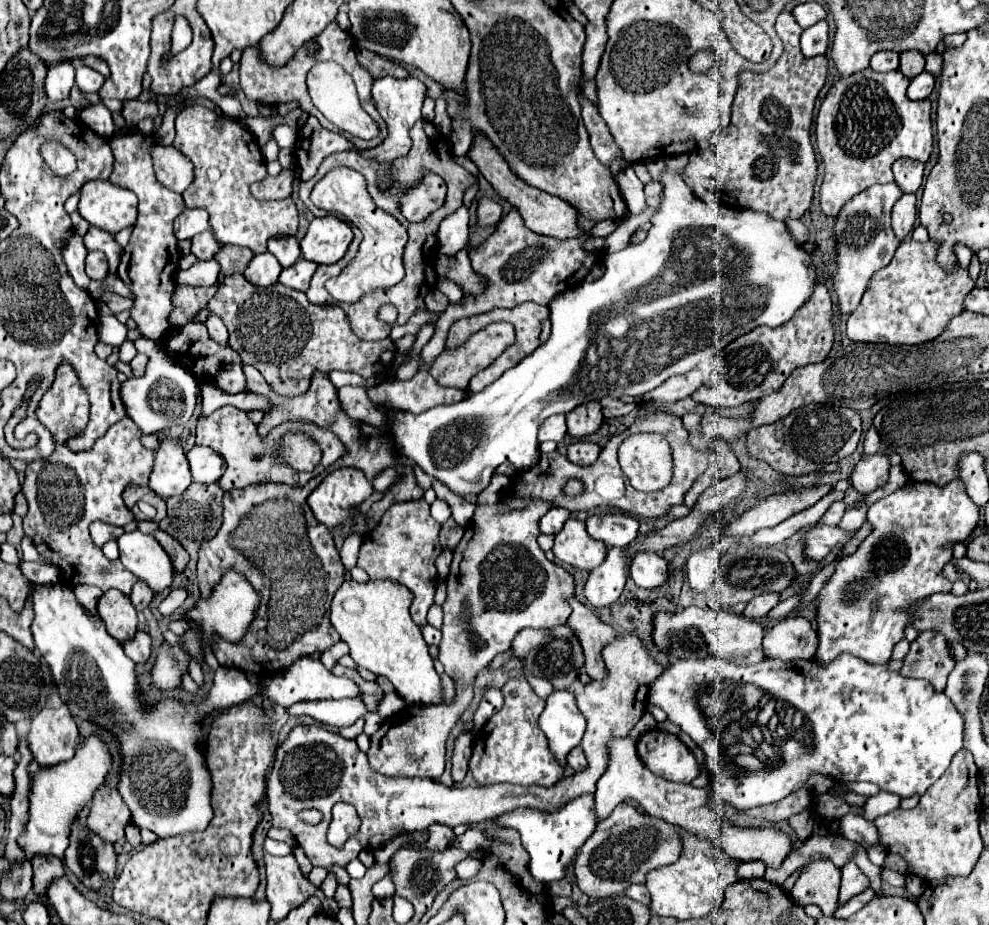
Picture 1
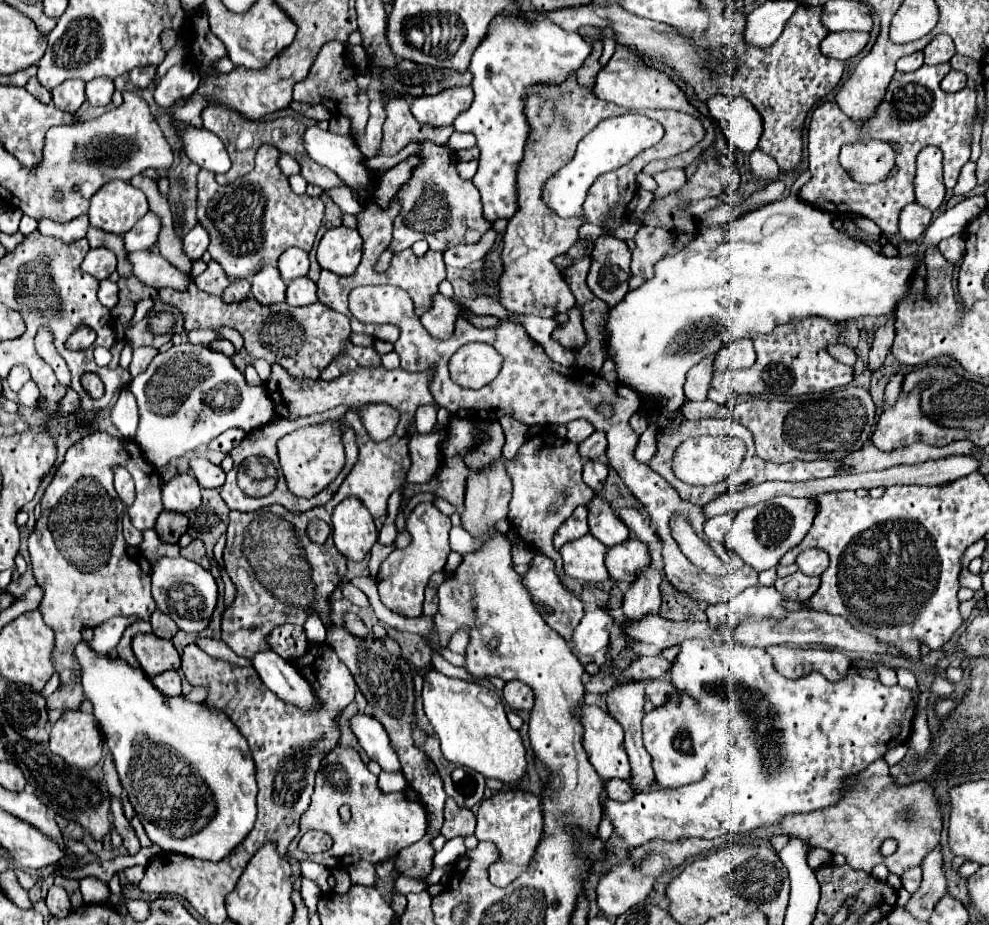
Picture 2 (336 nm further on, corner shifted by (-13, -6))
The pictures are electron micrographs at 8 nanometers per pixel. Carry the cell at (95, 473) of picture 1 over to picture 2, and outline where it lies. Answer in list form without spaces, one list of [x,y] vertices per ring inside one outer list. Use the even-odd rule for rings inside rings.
[[[94,432],[94,434],[90,434],[90,436],[82,438],[82,440],[78,440],[78,442],[66,452],[64,464],[58,468],[58,472],[56,472],[52,484],[48,486],[48,490],[46,490],[44,496],[42,496],[42,514],[40,514],[40,520],[36,522],[34,532],[32,532],[30,538],[28,538],[28,550],[30,550],[30,556],[32,556],[32,572],[34,572],[36,580],[38,580],[38,584],[44,588],[44,600],[40,602],[40,612],[42,612],[42,616],[44,616],[44,622],[46,622],[48,626],[52,626],[52,630],[54,630],[54,634],[56,634],[56,650],[54,650],[54,654],[52,654],[52,662],[54,662],[54,666],[56,666],[56,672],[60,674],[60,688],[58,688],[54,694],[48,696],[48,716],[50,716],[50,722],[56,722],[56,720],[62,716],[62,712],[66,712],[66,710],[78,710],[80,704],[86,700],[84,690],[82,690],[82,686],[80,686],[80,666],[76,666],[76,658],[74,658],[74,654],[72,654],[74,646],[82,640],[80,628],[84,625],[95,628],[106,622],[108,618],[114,618],[114,616],[126,616],[126,618],[128,618],[128,616],[138,616],[140,620],[150,620],[152,612],[156,610],[154,598],[152,598],[152,594],[150,594],[150,562],[148,562],[146,558],[142,558],[142,552],[140,552],[138,548],[128,546],[128,544],[124,542],[124,536],[122,536],[124,504],[122,504],[122,500],[118,498],[118,494],[116,494],[114,486],[112,486],[112,482],[114,482],[112,468],[116,468],[116,466],[126,468],[126,470],[132,474],[134,482],[136,482],[136,496],[138,496],[138,500],[128,508],[128,514],[132,514],[130,510],[152,510],[152,502],[154,502],[154,510],[156,510],[156,518],[158,518],[158,514],[162,512],[162,480],[160,480],[158,470],[140,454],[140,448],[136,446],[136,442],[124,440],[124,438],[114,438],[114,436],[106,434],[106,432]]]

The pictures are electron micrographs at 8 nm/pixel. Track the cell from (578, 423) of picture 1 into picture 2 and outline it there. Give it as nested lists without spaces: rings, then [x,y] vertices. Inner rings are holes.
[[[594,432],[578,446],[578,452],[584,460],[600,460],[606,454],[606,436],[602,432]]]

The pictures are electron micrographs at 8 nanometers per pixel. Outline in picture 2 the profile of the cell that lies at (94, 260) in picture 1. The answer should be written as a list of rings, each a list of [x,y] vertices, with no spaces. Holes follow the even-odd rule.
[[[94,248],[86,254],[82,270],[98,280],[104,280],[116,270],[116,254],[112,254],[108,248]]]

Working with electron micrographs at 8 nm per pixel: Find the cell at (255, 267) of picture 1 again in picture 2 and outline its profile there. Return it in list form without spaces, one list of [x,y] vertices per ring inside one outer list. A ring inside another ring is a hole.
[[[264,266],[264,268],[252,278],[252,296],[254,296],[260,304],[264,304],[264,306],[284,302],[284,298],[286,298],[286,284],[284,284],[284,280],[280,278],[278,268]]]

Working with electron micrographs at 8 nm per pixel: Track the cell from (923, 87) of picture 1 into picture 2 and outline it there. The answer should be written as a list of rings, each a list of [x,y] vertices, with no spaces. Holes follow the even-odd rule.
[[[950,70],[950,74],[942,80],[940,86],[942,86],[944,92],[958,92],[958,90],[962,90],[966,86],[966,74]]]

